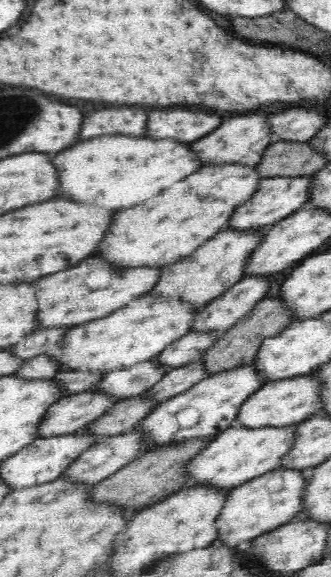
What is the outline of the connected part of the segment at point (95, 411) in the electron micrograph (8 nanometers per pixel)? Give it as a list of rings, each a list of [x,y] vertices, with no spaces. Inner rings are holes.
[[[90,390],[62,396],[46,408],[42,420],[34,430],[34,438],[49,439],[74,434],[86,428],[86,424],[94,422],[98,416],[102,416],[113,403],[104,395],[92,393]]]

